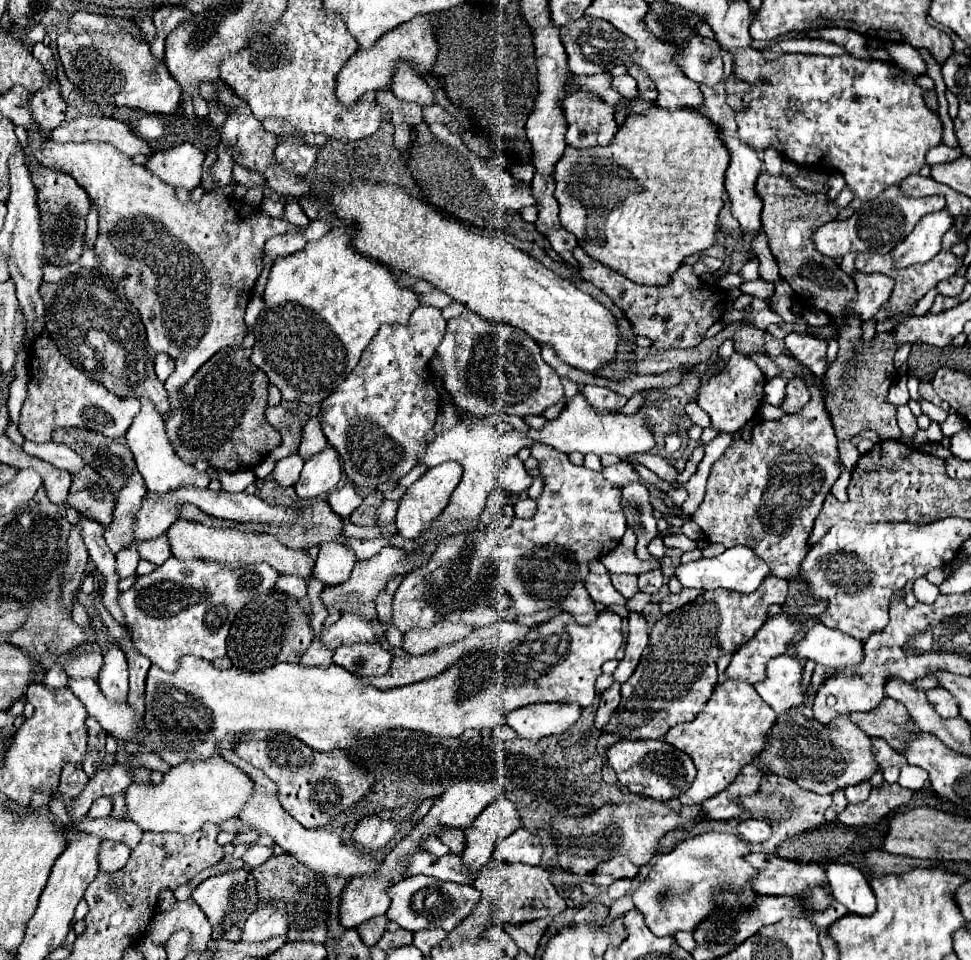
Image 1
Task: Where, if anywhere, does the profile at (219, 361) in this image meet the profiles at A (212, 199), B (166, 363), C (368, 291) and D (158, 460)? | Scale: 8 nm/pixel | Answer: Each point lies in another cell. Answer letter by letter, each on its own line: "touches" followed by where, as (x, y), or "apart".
A: touches (198, 369)
B: apart
C: touches (258, 367)
D: touches (172, 446)

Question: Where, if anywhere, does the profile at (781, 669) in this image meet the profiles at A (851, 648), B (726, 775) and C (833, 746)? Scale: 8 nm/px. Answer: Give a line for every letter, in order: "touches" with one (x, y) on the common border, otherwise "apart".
A: touches (797, 658)
B: touches (764, 700)
C: touches (788, 710)

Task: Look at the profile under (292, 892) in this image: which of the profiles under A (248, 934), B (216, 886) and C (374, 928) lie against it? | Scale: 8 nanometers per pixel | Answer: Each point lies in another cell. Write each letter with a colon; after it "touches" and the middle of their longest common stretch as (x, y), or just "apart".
A: touches (285, 911)
B: touches (255, 886)
C: apart

